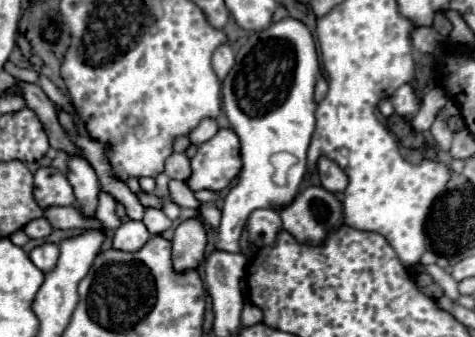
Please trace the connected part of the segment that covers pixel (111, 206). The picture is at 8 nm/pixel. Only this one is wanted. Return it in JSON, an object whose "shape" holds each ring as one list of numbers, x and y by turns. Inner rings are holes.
{"shape":[[105,192,99,194,99,206,97,206,95,218,101,220,103,226,107,226,107,228,117,228,121,224,121,220,115,214,115,198,113,196,109,196]]}

